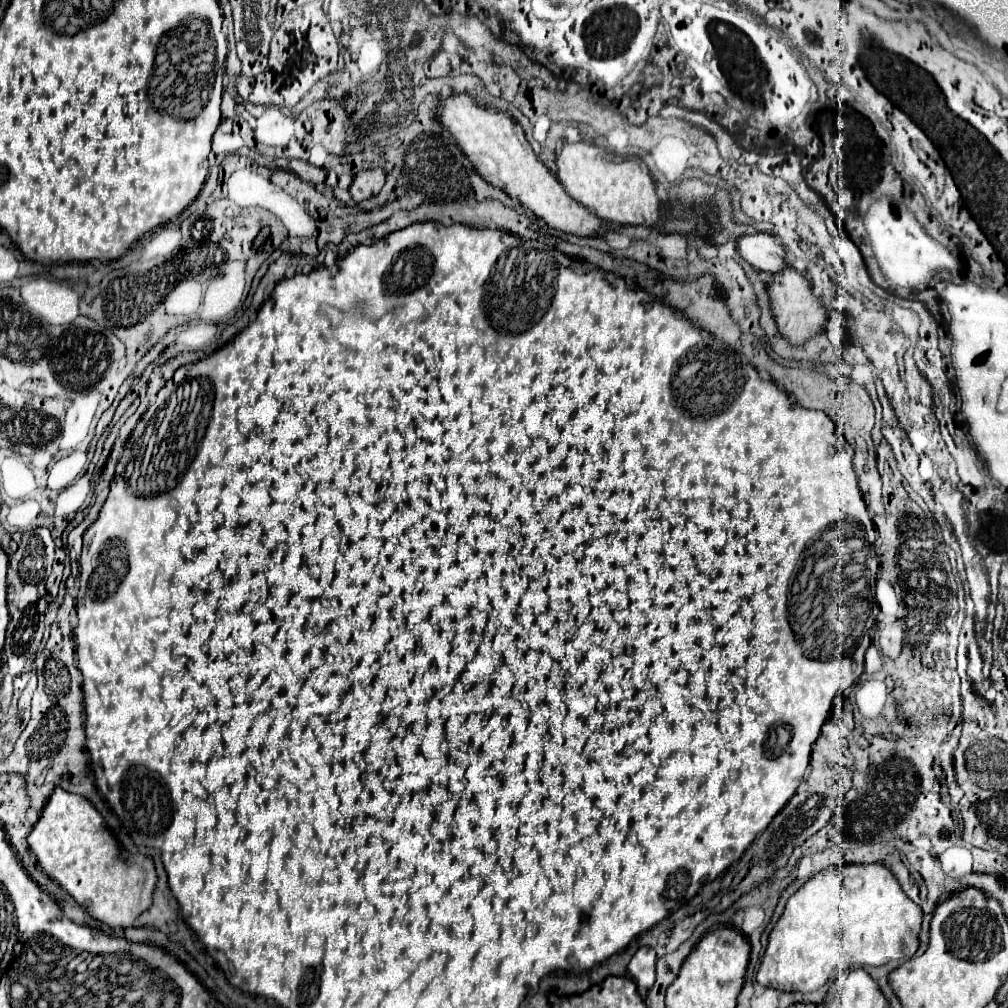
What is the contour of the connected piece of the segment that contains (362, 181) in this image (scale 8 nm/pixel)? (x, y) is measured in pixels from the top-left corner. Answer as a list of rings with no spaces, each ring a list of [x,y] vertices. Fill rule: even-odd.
[[[368,169],[368,171],[360,171],[350,187],[352,199],[356,203],[364,201],[364,199],[372,199],[380,193],[380,189],[384,187],[386,181],[386,173],[382,169]]]

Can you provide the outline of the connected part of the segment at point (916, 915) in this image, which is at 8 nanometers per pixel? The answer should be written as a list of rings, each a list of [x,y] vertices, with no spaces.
[[[880,863],[830,867],[806,881],[786,903],[786,909],[774,925],[762,965],[758,983],[776,991],[810,993],[820,989],[836,967],[850,965],[884,965],[892,959],[910,959],[918,949],[918,933],[922,923],[922,909],[906,897],[892,871]]]

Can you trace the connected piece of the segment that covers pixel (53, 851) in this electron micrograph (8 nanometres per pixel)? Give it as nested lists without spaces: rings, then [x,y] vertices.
[[[54,789],[36,827],[28,835],[28,847],[36,855],[38,865],[70,893],[92,919],[108,927],[130,927],[152,903],[156,885],[152,859],[134,855],[130,861],[122,861],[120,847],[104,827],[102,815],[80,795]]]

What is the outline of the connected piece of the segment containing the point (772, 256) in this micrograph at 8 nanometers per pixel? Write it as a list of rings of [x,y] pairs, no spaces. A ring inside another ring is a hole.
[[[746,233],[736,239],[736,249],[740,257],[758,271],[776,273],[776,269],[788,267],[782,245],[768,233]]]

